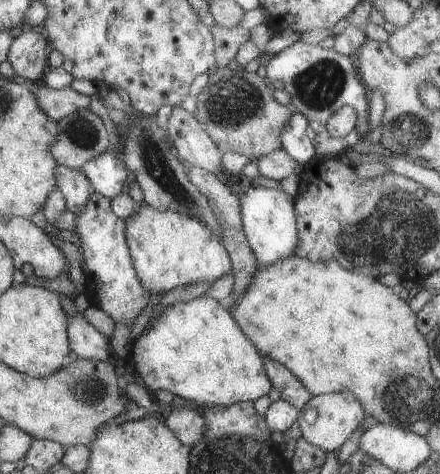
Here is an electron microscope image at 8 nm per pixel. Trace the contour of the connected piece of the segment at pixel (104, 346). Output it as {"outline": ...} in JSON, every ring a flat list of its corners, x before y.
{"outline":[[75,303,73,306,77,306,77,315,67,317,69,349,85,360,113,360,108,340,83,318,82,304]]}

